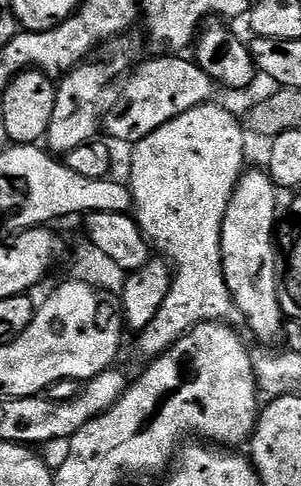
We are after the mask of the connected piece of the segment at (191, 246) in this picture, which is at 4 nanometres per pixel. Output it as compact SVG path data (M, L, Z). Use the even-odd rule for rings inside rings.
M218 102L201 104L160 126L148 138L133 145L134 157L130 160L130 180L128 187L134 193L133 215L138 227L158 248L163 257L172 265L174 281L164 306L152 322L148 322L145 332L137 333L138 352L144 356L167 352L179 336L188 334L196 326L208 322L234 322L239 319L238 307L234 305L228 282L224 282L222 269L222 223L228 210L228 202L238 186L238 177L244 171L246 160L247 133L238 125L238 120Z

